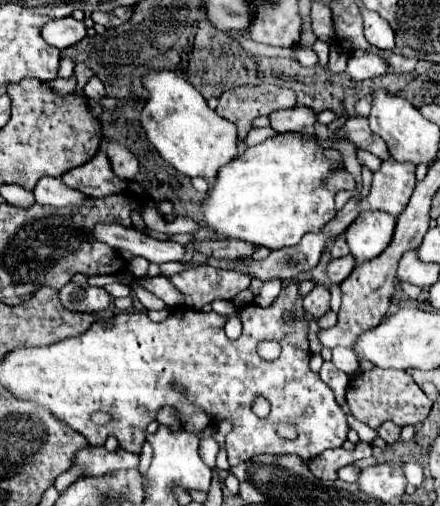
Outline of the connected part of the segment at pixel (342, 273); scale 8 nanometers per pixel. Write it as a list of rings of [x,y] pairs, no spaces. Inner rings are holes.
[[[352,255],[340,257],[340,259],[332,259],[332,263],[328,265],[328,277],[332,283],[342,283],[354,269],[356,259]]]

